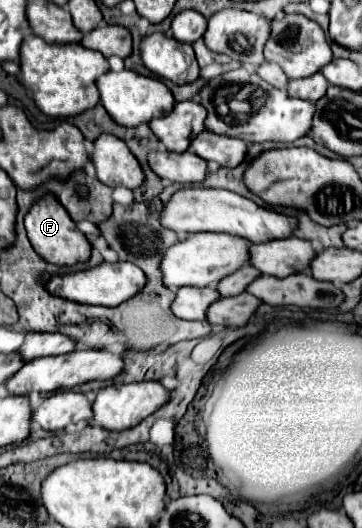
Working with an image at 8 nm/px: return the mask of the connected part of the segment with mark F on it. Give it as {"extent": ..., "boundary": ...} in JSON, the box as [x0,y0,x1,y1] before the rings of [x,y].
{"extent":[24,194,90,266],"boundary":[[[46,194],[40,200],[36,200],[30,206],[28,214],[24,216],[24,228],[28,232],[28,240],[30,240],[32,248],[44,260],[48,260],[52,264],[58,264],[58,266],[74,266],[76,262],[86,262],[90,258],[90,244],[88,244],[88,240],[74,226],[76,224],[72,222],[72,218],[68,216],[66,208],[62,208],[62,204],[56,200],[54,194]]]}

